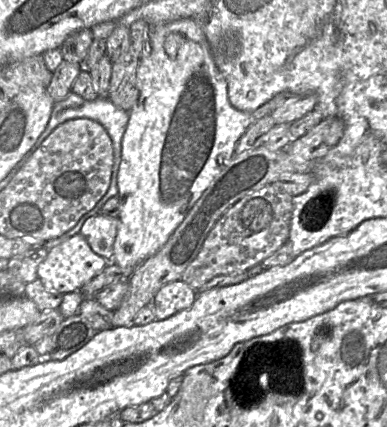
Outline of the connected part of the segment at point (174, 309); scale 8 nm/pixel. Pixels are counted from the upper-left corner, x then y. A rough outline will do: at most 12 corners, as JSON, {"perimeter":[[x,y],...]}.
{"perimeter":[[180,279],[164,285],[151,306],[156,320],[189,308],[197,291]]}

